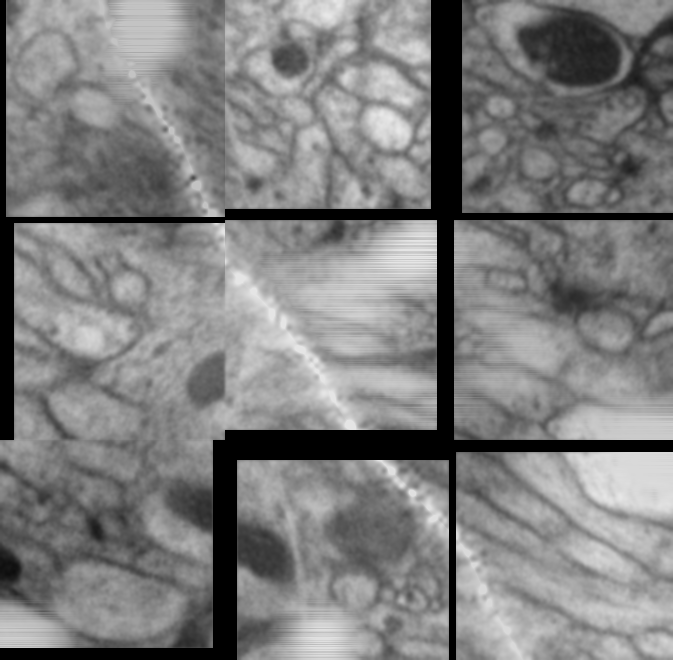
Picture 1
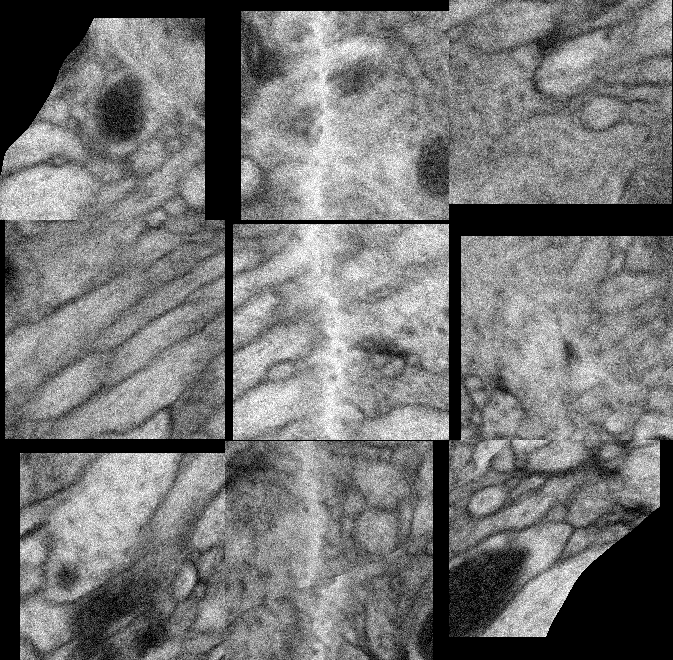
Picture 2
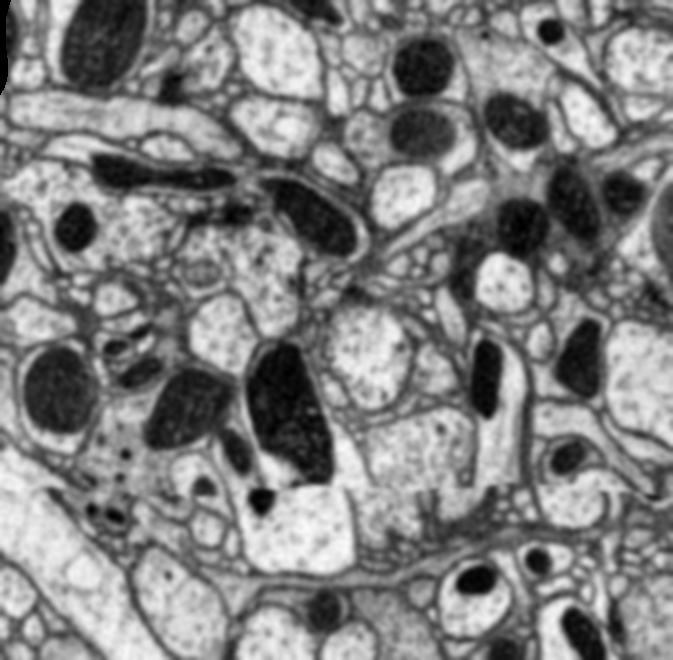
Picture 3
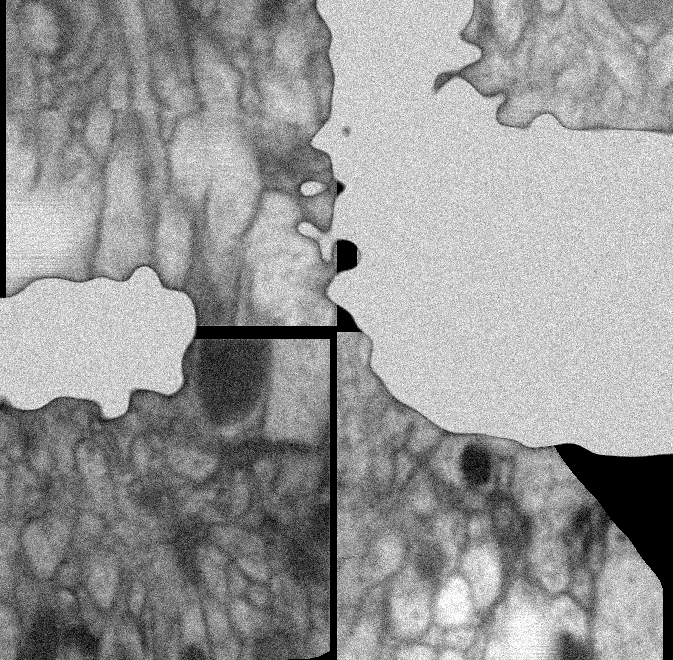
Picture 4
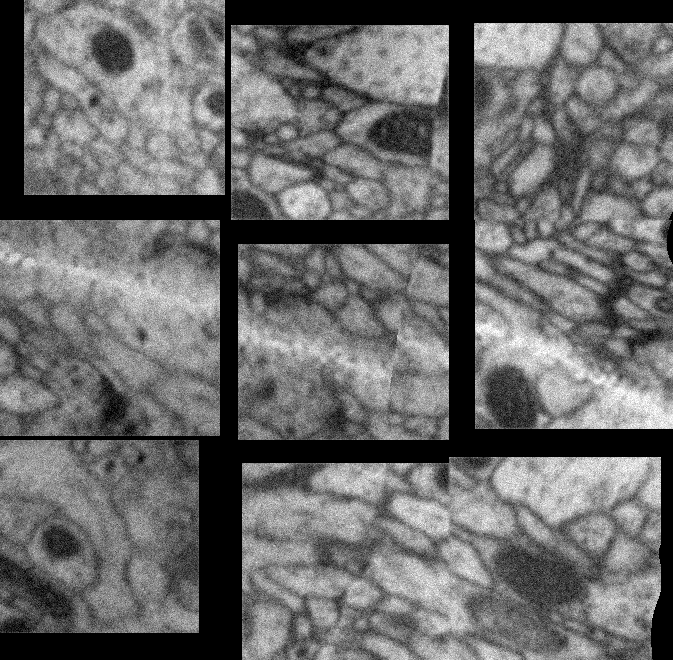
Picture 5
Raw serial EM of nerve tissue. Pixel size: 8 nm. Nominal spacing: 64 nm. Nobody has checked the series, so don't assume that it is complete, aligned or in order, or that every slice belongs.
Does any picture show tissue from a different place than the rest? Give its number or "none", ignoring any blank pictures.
3

